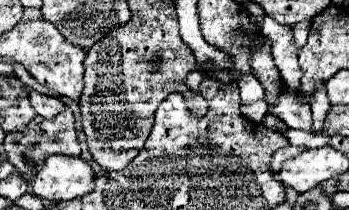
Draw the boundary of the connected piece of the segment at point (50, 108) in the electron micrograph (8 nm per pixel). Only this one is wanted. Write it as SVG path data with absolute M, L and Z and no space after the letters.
M30 90L30 102L32 102L32 108L36 110L36 114L46 116L46 118L54 118L58 112L64 110L64 104L60 98L46 96L46 94L34 92L34 90Z

